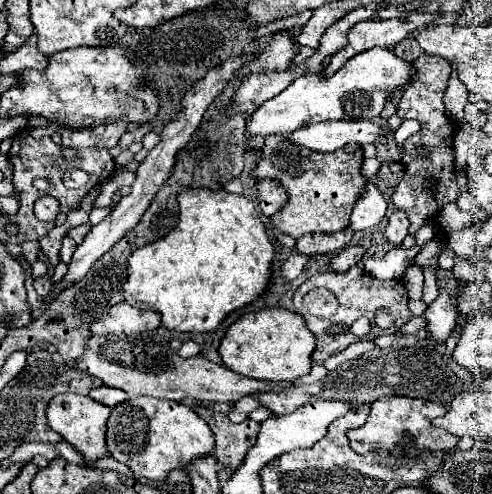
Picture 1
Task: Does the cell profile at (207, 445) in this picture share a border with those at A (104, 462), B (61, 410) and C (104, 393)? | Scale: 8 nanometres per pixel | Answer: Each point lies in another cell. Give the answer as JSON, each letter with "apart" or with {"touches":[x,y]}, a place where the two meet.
{"A":{"touches":[122,462]},"B":{"touches":[105,431]},"C":{"touches":[120,402]}}

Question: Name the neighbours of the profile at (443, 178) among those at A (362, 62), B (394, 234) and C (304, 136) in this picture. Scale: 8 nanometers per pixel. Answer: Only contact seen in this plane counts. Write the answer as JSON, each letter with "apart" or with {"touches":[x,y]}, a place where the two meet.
{"A":{"touches":[412,76]},"B":{"touches":[406,215]},"C":"apart"}

